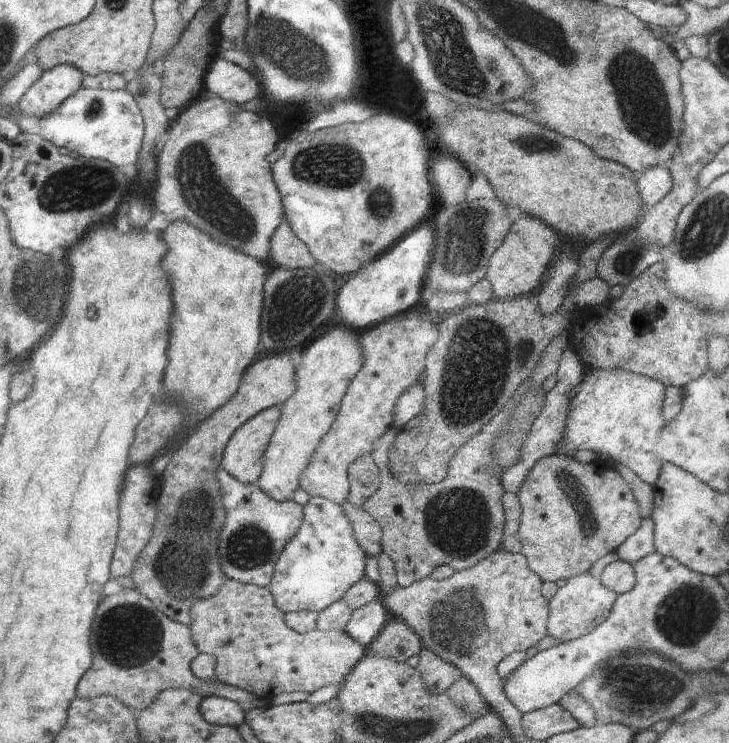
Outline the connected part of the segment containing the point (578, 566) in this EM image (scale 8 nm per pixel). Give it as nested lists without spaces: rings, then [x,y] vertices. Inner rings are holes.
[[[547,455],[539,456],[533,469],[528,473],[526,480],[522,483],[517,494],[521,504],[521,515],[519,522],[519,542],[522,543],[521,554],[527,558],[528,568],[540,577],[542,582],[558,582],[568,580],[570,577],[576,577],[587,570],[605,554],[615,551],[629,536],[638,530],[643,521],[639,513],[639,506],[636,499],[633,498],[632,491],[626,481],[612,467],[600,461],[593,463],[581,463],[569,457],[568,455]]]

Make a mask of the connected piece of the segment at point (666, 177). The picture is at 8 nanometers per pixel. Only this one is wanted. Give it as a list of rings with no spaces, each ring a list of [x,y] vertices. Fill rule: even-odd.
[[[650,167],[638,175],[637,188],[646,208],[658,204],[672,187],[673,180],[669,169]]]

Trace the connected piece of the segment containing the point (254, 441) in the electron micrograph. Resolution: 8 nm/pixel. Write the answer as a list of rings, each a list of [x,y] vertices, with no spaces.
[[[281,406],[260,411],[230,437],[220,468],[230,476],[254,484],[263,469],[263,458],[279,421]]]

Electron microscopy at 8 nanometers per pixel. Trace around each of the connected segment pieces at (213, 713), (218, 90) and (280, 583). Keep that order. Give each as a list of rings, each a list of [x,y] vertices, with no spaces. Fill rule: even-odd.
[[[205,696],[199,709],[206,722],[237,727],[245,721],[245,710],[237,702],[217,696]]]
[[[222,58],[210,63],[203,81],[205,90],[237,105],[258,97],[262,89],[253,72]]]
[[[311,497],[303,507],[303,523],[299,531],[285,544],[279,559],[274,565],[270,592],[278,610],[285,616],[294,611],[316,611],[319,613],[333,602],[339,601],[349,588],[365,576],[367,554],[354,538],[352,523],[344,514],[341,505],[320,497]]]

